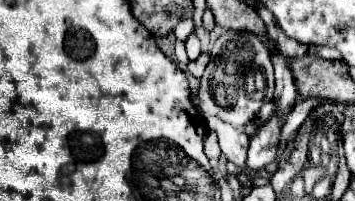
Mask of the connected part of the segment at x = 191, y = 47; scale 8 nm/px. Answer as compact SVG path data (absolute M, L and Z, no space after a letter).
M195 31L189 36L185 42L186 52L189 60L195 60L201 54L201 45L198 40Z

